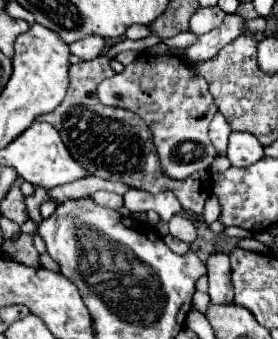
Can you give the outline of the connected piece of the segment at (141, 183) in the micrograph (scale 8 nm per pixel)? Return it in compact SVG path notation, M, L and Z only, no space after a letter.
M108 57L70 65L70 85L64 101L52 113L40 115L38 121L48 121L50 125L54 125L60 131L60 137L66 143L68 151L74 155L74 159L82 163L82 167L86 167L92 175L110 181L122 181L134 189L150 193L170 189L180 199L180 205L186 211L202 215L204 201L210 197L210 173L198 171L194 177L188 177L184 181L166 177L156 155L156 147L152 143L152 131L146 127L146 123L126 109L106 107L98 103L96 85L98 81L104 81L112 75L114 71Z

